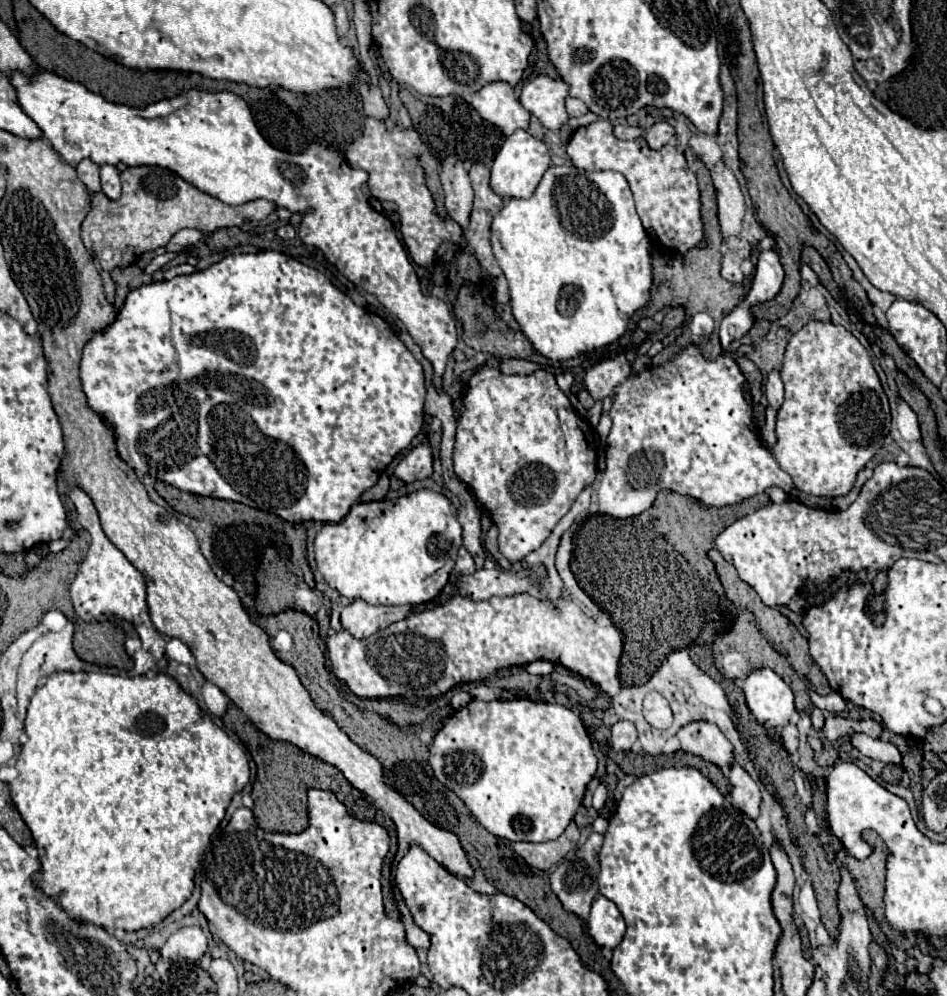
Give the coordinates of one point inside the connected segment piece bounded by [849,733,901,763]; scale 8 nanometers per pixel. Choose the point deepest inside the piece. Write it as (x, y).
(875, 748)

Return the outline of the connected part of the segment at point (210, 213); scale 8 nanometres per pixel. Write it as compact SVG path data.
M127 167L121 173L123 193L119 199L107 199L105 193L95 193L91 197L91 211L81 223L81 241L99 259L103 271L113 271L115 267L127 267L135 257L165 247L169 239L185 229L197 229L201 233L213 233L221 227L241 225L249 221L261 221L275 211L275 205L257 199L237 207L225 205L219 199L195 189L177 173L161 167Z

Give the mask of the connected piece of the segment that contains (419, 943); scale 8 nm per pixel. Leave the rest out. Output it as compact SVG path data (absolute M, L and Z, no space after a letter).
M393 888L393 891L399 913L401 913L401 921L403 921L403 925L405 925L405 939L407 939L407 943L409 943L411 947L415 947L415 949L419 949L419 947L427 949L427 947L429 947L429 935L427 935L425 931L421 931L421 927L417 927L417 925L413 923L413 919L411 919L411 915L409 915L407 906L398 889Z

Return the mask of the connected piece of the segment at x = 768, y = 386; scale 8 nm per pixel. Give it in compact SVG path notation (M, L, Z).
M771 371L767 375L767 381L765 381L765 397L769 401L769 405L777 411L777 407L781 407L781 399L783 399L783 381L781 381L781 375L779 371Z

